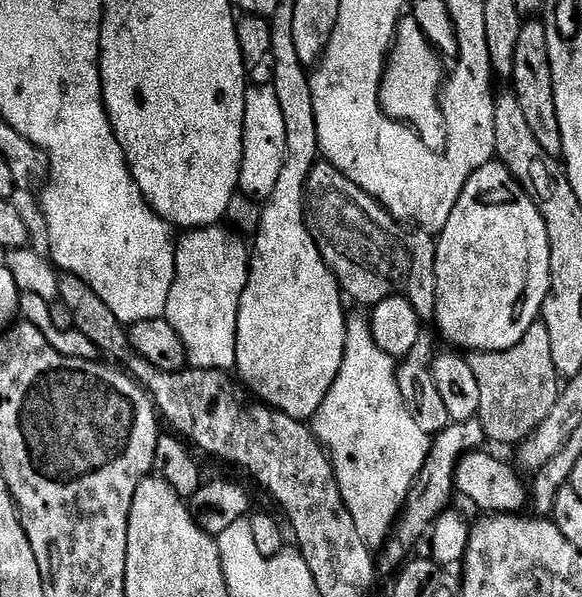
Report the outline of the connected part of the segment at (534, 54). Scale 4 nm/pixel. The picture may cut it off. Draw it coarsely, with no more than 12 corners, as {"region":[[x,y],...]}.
{"region":[[538,17],[516,41],[512,90],[536,141],[562,150],[548,33]]}

